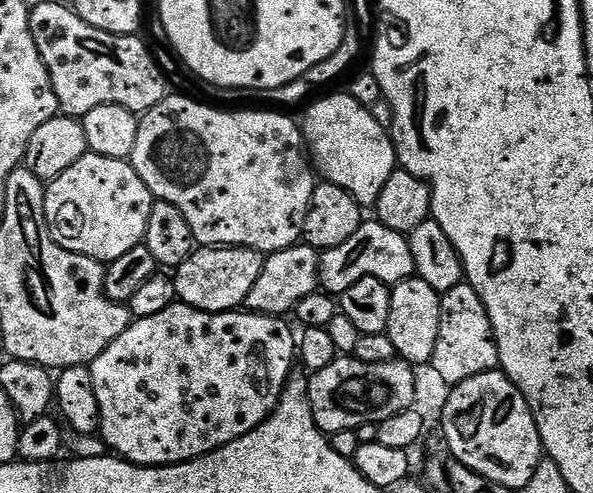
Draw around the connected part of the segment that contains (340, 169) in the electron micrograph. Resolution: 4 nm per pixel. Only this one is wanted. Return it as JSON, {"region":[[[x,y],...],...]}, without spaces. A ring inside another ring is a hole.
{"region":[[[350,92],[335,93],[308,107],[301,120],[301,132],[318,176],[337,187],[345,187],[359,205],[375,206],[385,183],[389,183],[389,175],[396,171],[397,158],[390,132],[373,119],[370,109],[357,103]]]}

